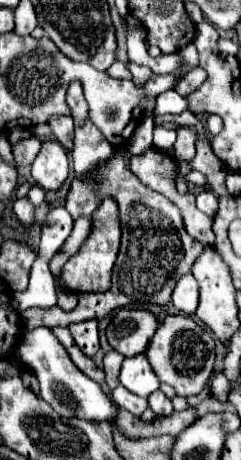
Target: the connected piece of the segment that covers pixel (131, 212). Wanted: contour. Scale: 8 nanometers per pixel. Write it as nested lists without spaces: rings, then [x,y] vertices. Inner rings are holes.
[[[125,149],[115,151],[115,155],[101,167],[91,181],[73,181],[67,195],[67,211],[73,215],[73,219],[79,217],[91,217],[93,211],[99,207],[99,203],[105,197],[113,197],[119,203],[119,215],[121,215],[121,229],[123,229],[123,245],[119,249],[119,257],[113,267],[113,283],[111,289],[105,293],[85,293],[77,295],[79,303],[73,311],[65,313],[61,307],[33,307],[29,311],[21,313],[21,325],[23,333],[29,333],[41,325],[55,327],[55,325],[69,325],[89,319],[103,319],[113,309],[125,307],[131,303],[155,303],[165,305],[171,299],[175,281],[191,271],[191,265],[203,251],[203,243],[189,237],[189,233],[183,227],[181,213],[177,213],[177,207],[173,207],[171,201],[165,201],[165,197],[149,187],[145,187],[125,165],[123,159]]]

